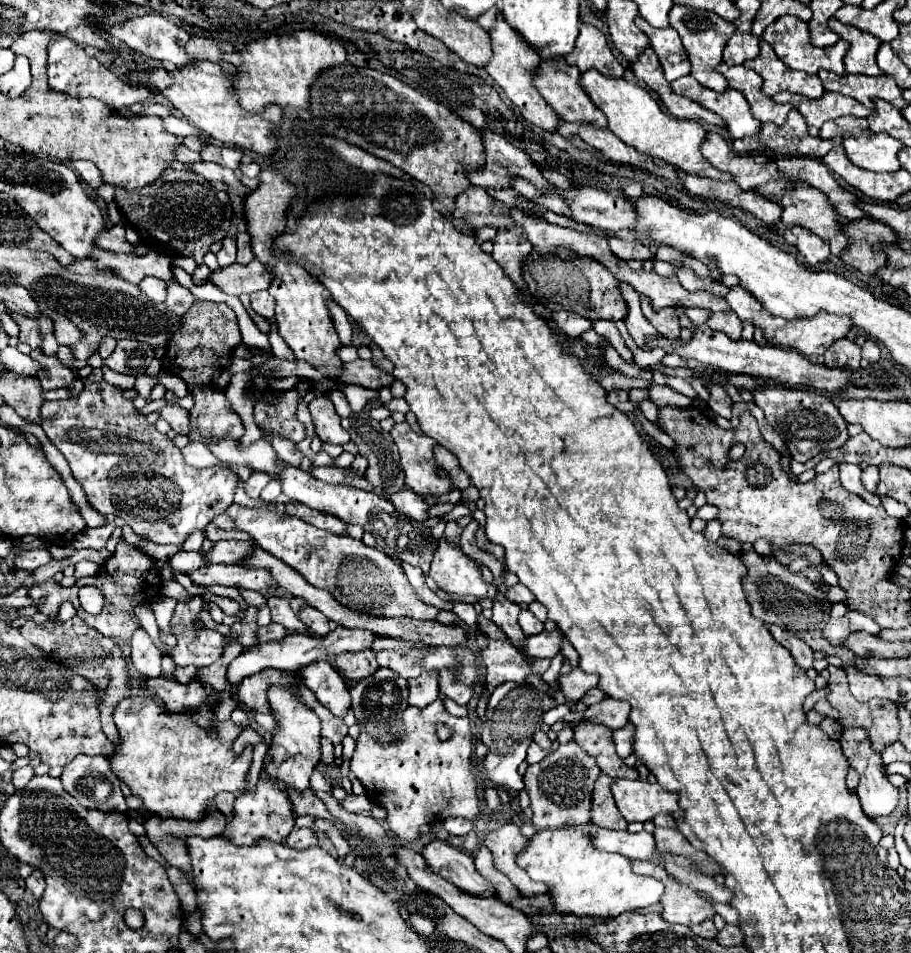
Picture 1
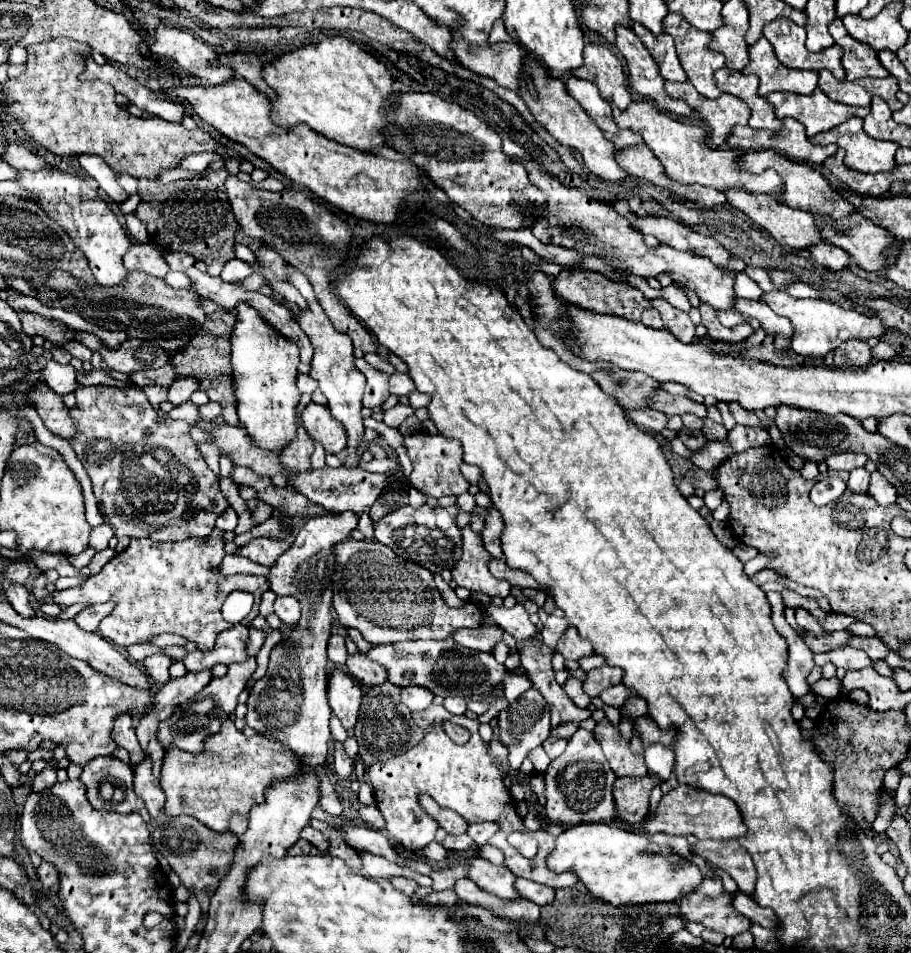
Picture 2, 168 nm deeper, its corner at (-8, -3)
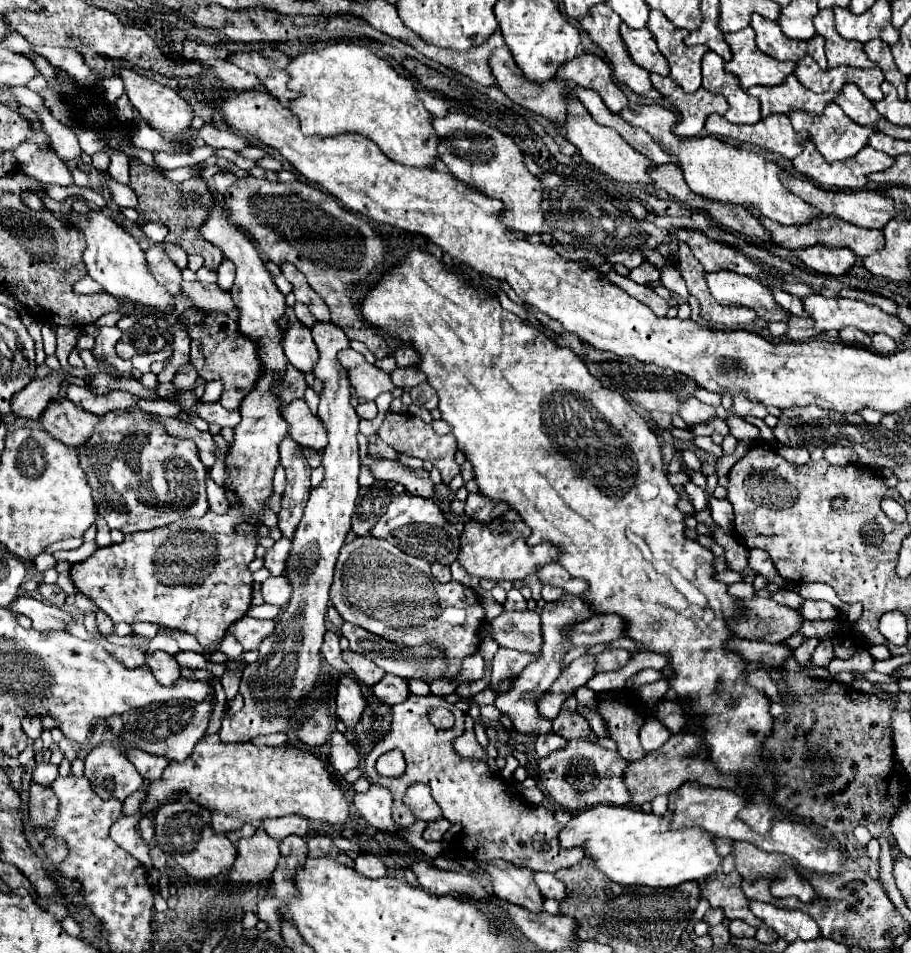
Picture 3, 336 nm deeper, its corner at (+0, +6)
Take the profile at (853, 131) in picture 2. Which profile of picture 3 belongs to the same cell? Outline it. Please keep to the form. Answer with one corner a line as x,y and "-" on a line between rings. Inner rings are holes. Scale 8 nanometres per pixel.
829,103
829,109
825,109
823,115
809,115
805,111
795,111
791,117
791,125
795,131
807,131
809,139
817,145
821,155
829,163
833,161
845,161
855,157
863,147
869,145
869,135
873,133
873,127
861,127
859,123
853,123
837,103

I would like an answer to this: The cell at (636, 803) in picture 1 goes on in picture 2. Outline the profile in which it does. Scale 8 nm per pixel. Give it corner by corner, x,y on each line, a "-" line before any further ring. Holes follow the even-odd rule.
679,784
675,790
671,790
669,794
665,794
661,798
661,804
657,808
655,818
647,818
643,822
645,832
647,834
655,834
655,832
665,832
669,836
695,836
699,840
729,840
729,838
739,838
745,836
747,828
743,824
743,818
739,814
739,808
733,800
729,800
727,796
721,794
709,794
705,790
687,786
687,784

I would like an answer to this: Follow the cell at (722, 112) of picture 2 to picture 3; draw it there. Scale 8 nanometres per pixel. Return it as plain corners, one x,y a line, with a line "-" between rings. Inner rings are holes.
651,73
651,83
663,97
667,97
681,111
681,119
675,127
679,137
701,135
705,129
705,121
711,113
725,115
729,109
729,103
719,93
711,93
707,89
685,93
671,77

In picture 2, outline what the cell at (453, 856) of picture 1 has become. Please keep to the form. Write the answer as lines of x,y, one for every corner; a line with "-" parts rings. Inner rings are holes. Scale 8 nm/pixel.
473,858
471,866
469,866
469,878
481,890
495,894
497,898
503,898
503,900
517,900
519,898
517,890
513,886
517,878
505,866
497,866
497,864
491,864
487,860

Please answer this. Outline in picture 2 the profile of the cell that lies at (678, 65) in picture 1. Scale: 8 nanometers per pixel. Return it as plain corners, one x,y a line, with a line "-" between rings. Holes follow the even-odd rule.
633,24
631,30
643,42
643,46
651,52
651,56
659,64
661,76
665,80
673,80
673,82
685,82
687,80
687,76
679,64
677,52
675,52
675,42
669,34
653,36
651,32
647,32
647,28
641,28
641,24

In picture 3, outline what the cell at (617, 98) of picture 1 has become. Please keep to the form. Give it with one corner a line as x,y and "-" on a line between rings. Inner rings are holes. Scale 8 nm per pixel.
637,105
637,109
623,109
619,115
633,123
635,127
641,127
647,131
667,153
677,157
677,167
683,171
685,183
689,185
691,191
697,195
709,197
709,199
719,199
725,203
735,203
735,205
755,205
761,215
775,219
783,225
799,225
805,223
813,217
821,217
821,213
815,207
807,207
807,203
799,197
795,197
783,183
779,181
779,167
767,159
761,153
747,151
741,147
733,147
717,137
691,137
683,139
675,135
675,125
679,123
679,117
661,107
661,105

